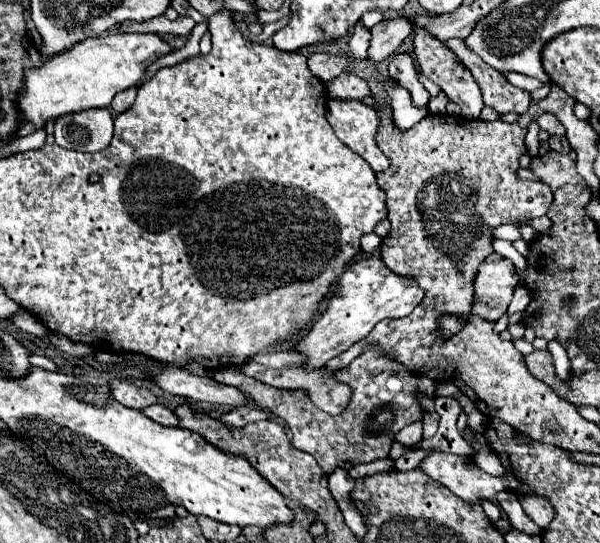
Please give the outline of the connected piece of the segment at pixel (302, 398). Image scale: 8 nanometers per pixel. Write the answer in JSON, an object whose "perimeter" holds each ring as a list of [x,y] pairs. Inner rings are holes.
{"perimeter":[[[367,348],[361,356],[357,356],[349,366],[337,372],[337,378],[353,388],[353,398],[347,410],[339,416],[331,416],[317,406],[313,406],[309,394],[305,390],[279,390],[267,386],[263,382],[245,376],[238,366],[221,366],[215,370],[213,378],[217,382],[235,386],[249,394],[257,408],[273,412],[289,424],[293,434],[293,446],[297,450],[309,452],[315,456],[325,474],[331,474],[333,468],[341,466],[349,470],[351,466],[385,460],[395,442],[395,434],[423,418],[421,406],[415,398],[415,392],[425,392],[435,396],[435,380],[427,378],[421,372],[411,372],[405,366],[393,362],[381,352]]]}

